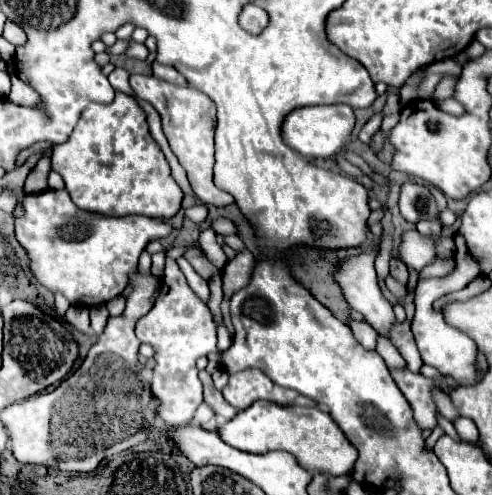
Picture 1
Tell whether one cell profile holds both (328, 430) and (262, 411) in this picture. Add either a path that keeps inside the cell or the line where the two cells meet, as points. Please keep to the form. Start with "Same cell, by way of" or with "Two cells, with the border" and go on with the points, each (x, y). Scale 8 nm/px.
Same cell, by way of (294, 420)

